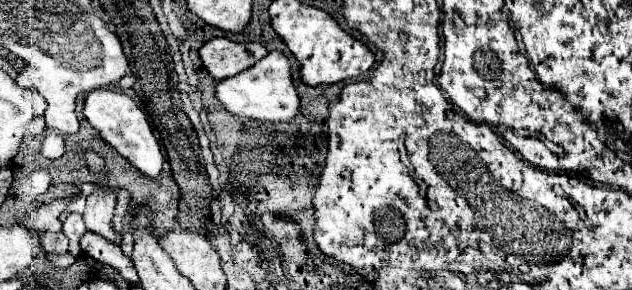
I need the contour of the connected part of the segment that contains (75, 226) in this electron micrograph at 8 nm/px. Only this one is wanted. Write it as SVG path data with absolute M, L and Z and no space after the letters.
M72 212L72 214L64 220L62 232L70 238L70 248L68 248L68 252L70 252L74 258L78 258L78 256L80 256L80 238L88 232L88 230L86 230L86 224L84 224L84 220L82 220L82 214Z

